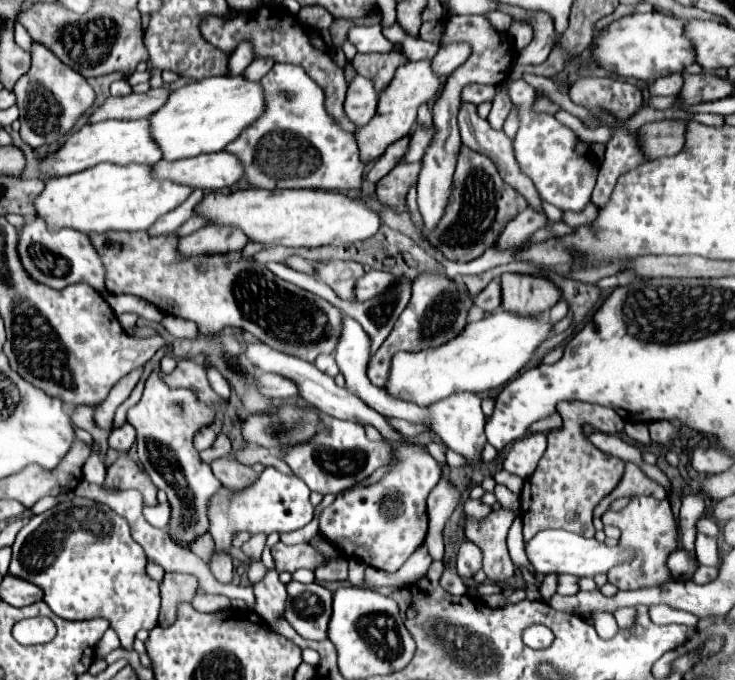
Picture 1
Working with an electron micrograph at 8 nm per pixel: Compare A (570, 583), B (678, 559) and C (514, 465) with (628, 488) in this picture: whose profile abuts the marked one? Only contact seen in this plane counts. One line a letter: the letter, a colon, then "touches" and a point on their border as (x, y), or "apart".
A: apart
B: apart
C: apart

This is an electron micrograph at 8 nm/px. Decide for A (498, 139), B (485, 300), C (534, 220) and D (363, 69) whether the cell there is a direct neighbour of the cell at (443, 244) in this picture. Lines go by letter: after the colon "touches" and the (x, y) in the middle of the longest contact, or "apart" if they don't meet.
A: touches (498, 172)
B: apart
C: touches (508, 222)
D: apart

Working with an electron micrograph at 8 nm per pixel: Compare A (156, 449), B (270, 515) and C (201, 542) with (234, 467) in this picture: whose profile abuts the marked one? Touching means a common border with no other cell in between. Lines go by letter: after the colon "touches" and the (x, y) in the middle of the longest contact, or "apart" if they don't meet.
A: touches (214, 474)
B: touches (239, 489)
C: apart

